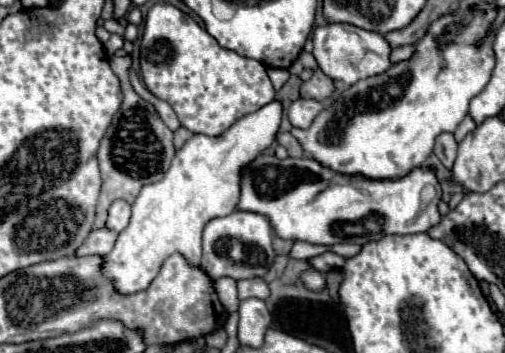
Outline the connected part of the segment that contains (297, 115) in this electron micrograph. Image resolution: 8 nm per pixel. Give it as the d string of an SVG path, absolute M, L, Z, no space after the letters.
M298 99L290 105L290 123L298 129L308 129L316 115L320 113L322 103L314 99Z

